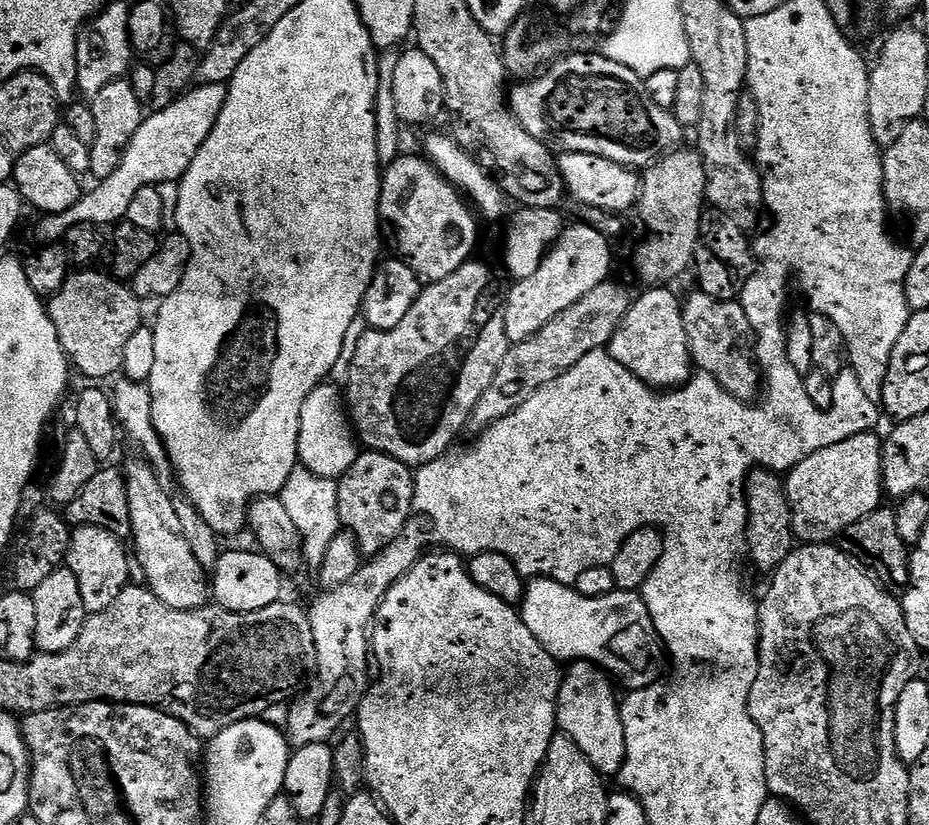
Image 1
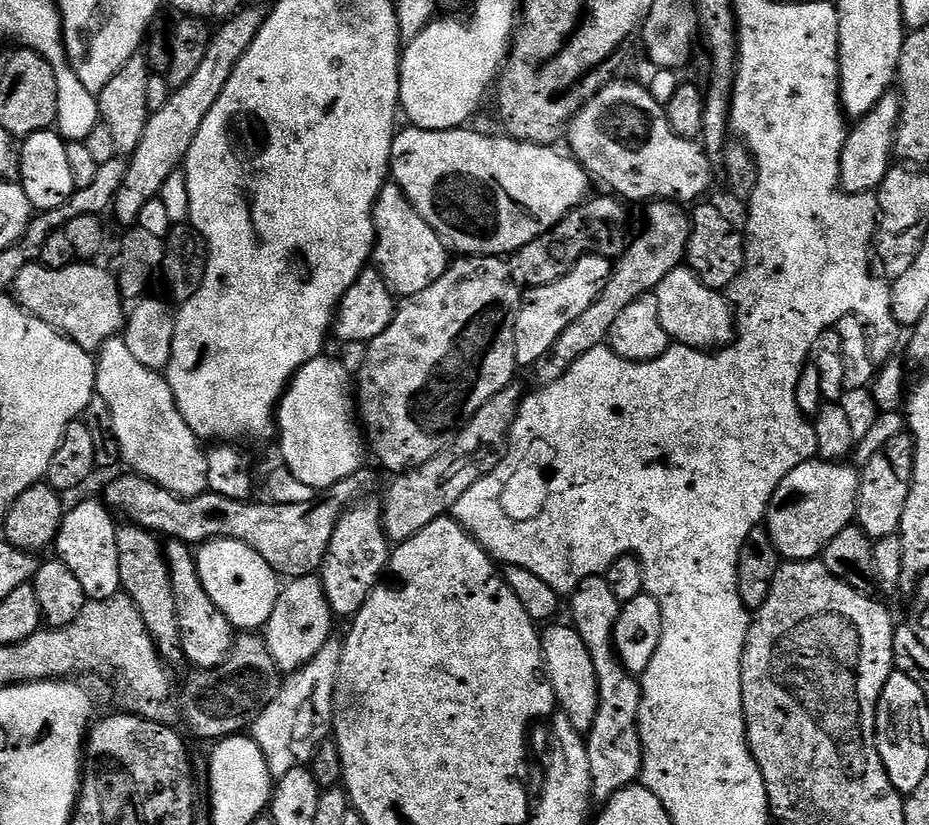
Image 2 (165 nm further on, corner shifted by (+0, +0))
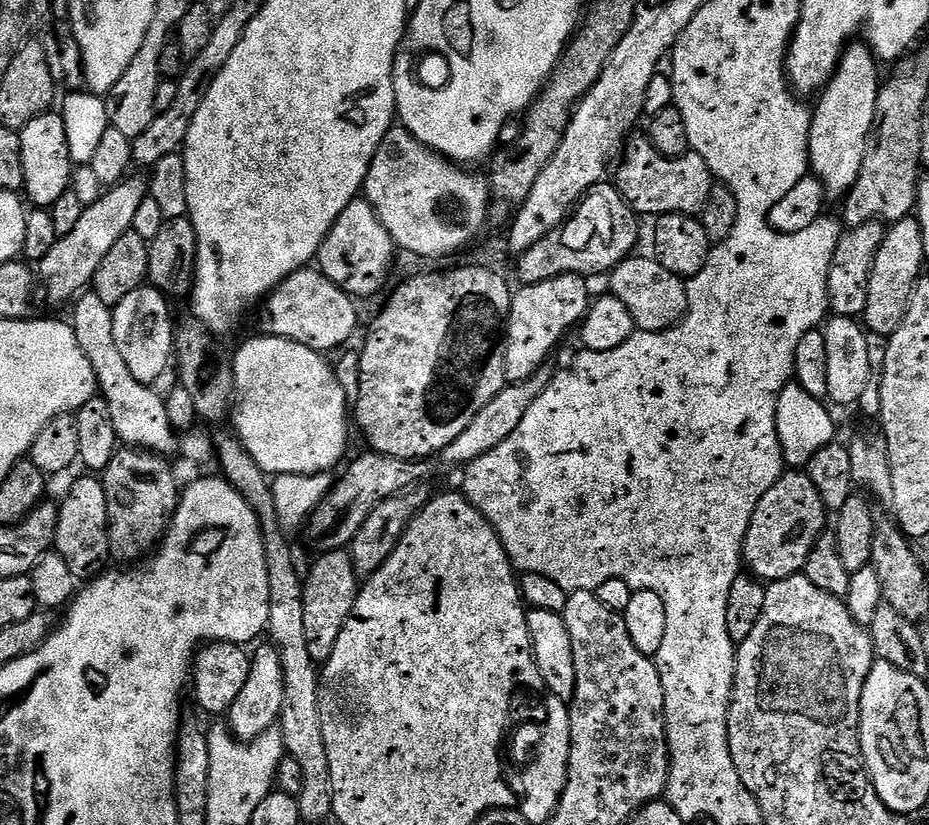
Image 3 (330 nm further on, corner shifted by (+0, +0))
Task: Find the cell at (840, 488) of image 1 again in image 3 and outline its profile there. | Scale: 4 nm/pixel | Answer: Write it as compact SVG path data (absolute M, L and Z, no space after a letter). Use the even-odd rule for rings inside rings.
M788 470L754 510L744 539L743 563L751 575L764 582L785 580L803 573L804 563L816 540L826 531L826 509L814 482L800 470Z

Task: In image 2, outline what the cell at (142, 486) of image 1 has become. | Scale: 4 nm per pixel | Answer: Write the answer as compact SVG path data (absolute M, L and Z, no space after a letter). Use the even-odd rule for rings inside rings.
M169 539L164 549L168 560L170 582L174 590L174 606L178 610L178 630L180 631L180 651L183 659L188 659L193 669L211 670L217 668L228 657L234 643L234 629L229 620L216 609L214 602L198 578L196 553L181 540Z

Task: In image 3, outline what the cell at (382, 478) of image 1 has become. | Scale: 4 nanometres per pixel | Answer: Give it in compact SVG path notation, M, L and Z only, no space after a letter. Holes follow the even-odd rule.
M328 550L316 560L316 565L303 577L304 581L304 629L306 630L306 646L310 650L310 658L317 662L323 662L334 654L334 642L338 642L338 634L342 634L342 626L350 618L350 614L356 605L356 598L360 595L362 587L354 570L351 551Z

